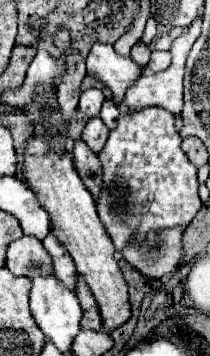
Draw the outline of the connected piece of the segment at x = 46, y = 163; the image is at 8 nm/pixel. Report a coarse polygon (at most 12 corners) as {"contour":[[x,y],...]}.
{"contour":[[42,136],[24,174],[110,332],[130,318],[114,244],[72,156]]}

